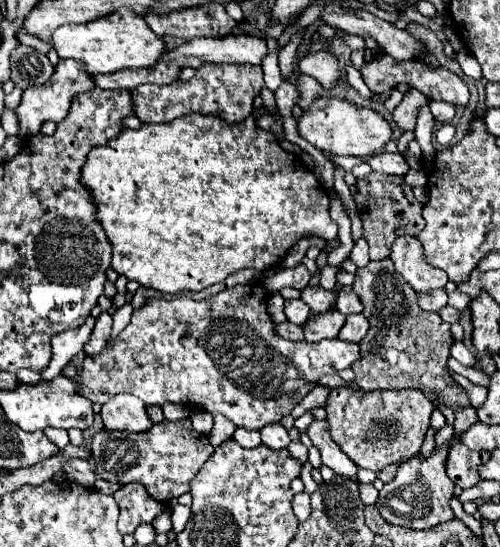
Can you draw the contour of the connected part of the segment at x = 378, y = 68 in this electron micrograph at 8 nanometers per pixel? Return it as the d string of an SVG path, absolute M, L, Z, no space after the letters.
M379 53L373 61L367 61L361 69L363 81L365 85L373 91L373 93L383 93L389 89L395 89L399 83L407 83L409 87L415 87L417 91L425 93L429 99L433 101L447 101L455 107L465 107L469 101L469 89L463 83L461 77L457 77L455 73L443 69L443 67L429 67L423 59L407 59L407 61L397 61L387 53Z

